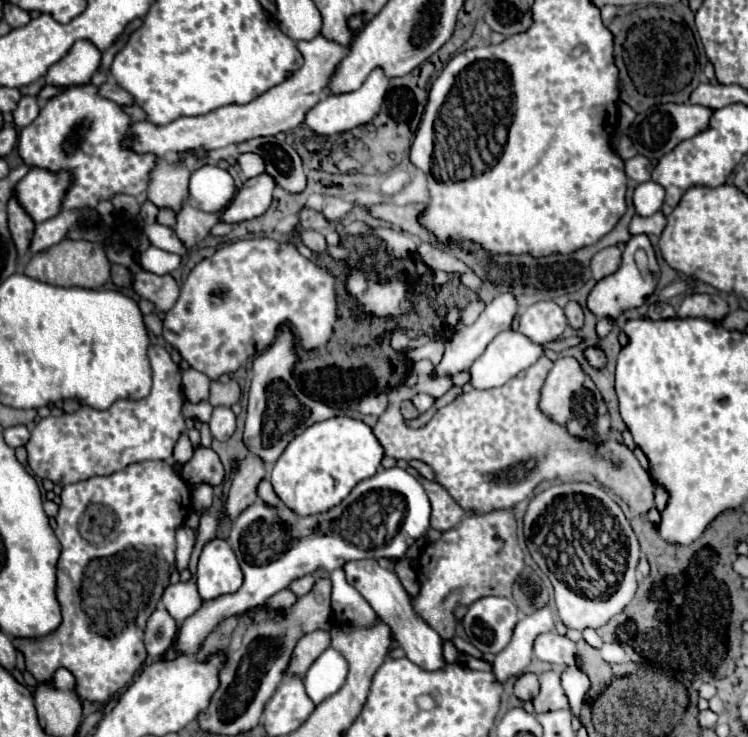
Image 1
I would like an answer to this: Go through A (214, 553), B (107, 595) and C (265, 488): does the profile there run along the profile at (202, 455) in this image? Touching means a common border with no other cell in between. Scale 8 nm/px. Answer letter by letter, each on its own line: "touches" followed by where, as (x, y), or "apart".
A: apart
B: touches (184, 480)
C: apart

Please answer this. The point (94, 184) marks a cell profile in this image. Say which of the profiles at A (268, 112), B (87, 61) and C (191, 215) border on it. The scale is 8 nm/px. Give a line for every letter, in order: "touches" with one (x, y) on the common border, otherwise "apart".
A: touches (133, 149)
B: touches (82, 84)
C: apart

